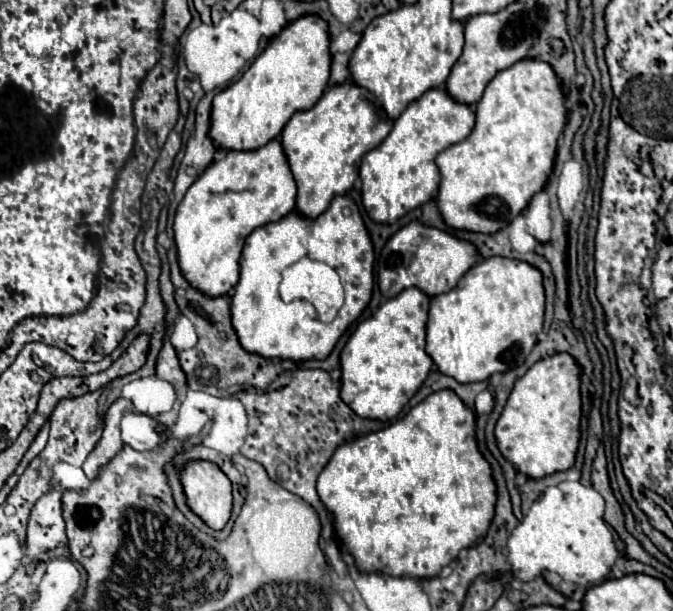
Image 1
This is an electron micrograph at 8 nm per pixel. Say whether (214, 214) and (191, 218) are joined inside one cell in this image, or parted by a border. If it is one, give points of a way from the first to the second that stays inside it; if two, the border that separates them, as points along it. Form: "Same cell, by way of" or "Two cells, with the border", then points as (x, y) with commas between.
Same cell, by way of (202, 217)

